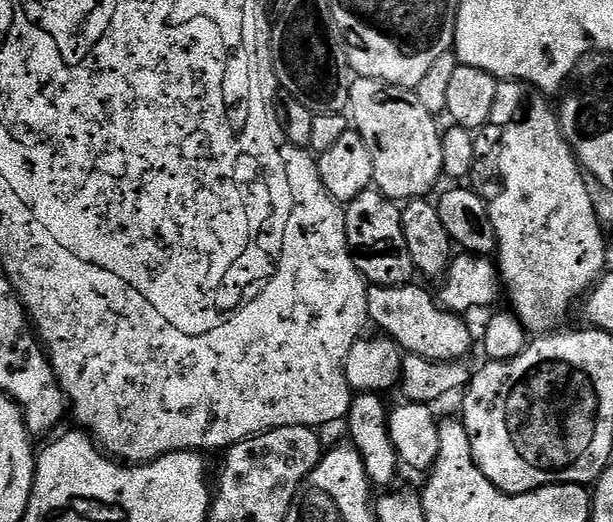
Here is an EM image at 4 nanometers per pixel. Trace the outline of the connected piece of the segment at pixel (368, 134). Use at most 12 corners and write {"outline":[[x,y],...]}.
{"outline":[[356,77],[346,105],[375,188],[397,203],[444,177],[437,118],[411,88]]}

